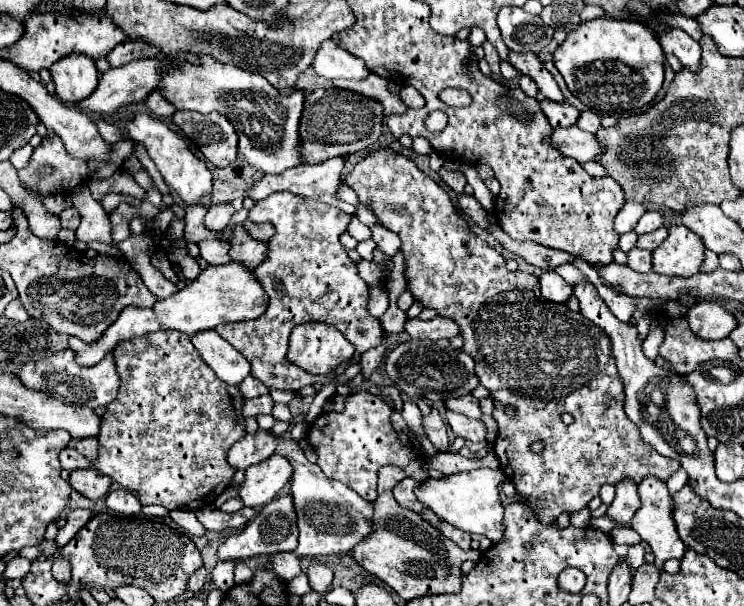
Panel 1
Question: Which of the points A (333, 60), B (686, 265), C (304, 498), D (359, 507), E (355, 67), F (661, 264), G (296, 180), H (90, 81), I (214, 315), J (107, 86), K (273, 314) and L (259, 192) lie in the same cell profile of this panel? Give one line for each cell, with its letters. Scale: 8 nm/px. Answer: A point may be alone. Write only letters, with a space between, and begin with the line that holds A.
A E
B F
C D
G L
H
I
J
K

